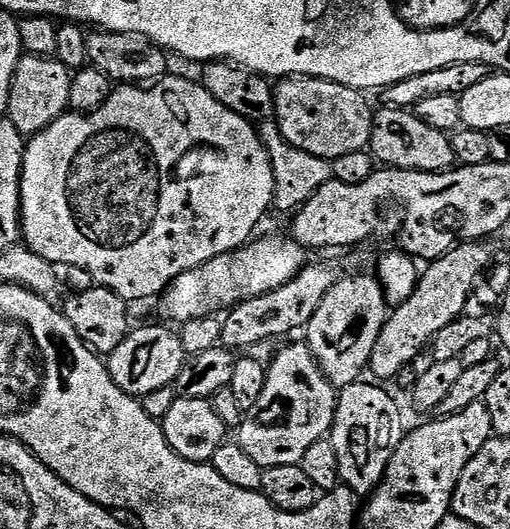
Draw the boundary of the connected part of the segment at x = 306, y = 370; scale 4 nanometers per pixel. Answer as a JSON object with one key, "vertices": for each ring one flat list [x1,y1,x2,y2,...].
{"vertices":[[305,344,286,346,266,366,264,388,250,410,245,411,240,425,236,428,236,441,256,464,263,468,268,466,296,466,301,463,304,452,312,444,323,441,329,435,337,408,336,387,322,375,322,370,314,363,310,347]]}

